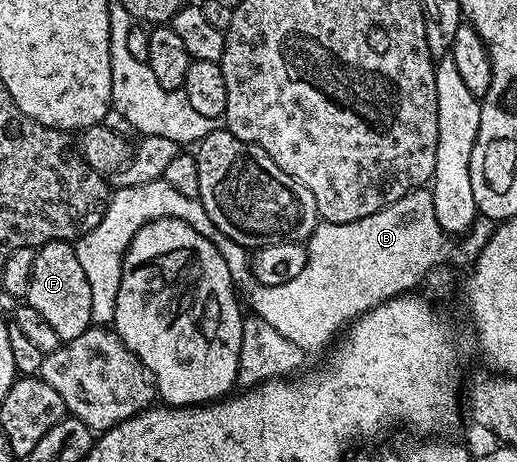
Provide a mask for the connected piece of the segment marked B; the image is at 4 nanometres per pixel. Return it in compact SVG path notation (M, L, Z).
M162 177L147 181L147 185L116 188L109 196L109 205L99 225L76 240L79 265L87 276L87 285L91 285L94 324L112 324L125 251L135 233L156 219L178 219L191 225L195 233L203 233L203 237L219 249L223 261L227 261L227 273L231 273L234 288L249 294L252 314L267 321L267 325L273 326L287 337L287 341L299 345L299 349L307 353L324 352L349 322L385 300L412 292L417 288L415 286L426 280L429 272L444 264L441 262L449 251L449 239L437 221L435 207L417 207L417 195L411 191L399 201L359 221L318 220L316 229L305 243L308 261L302 272L293 282L268 287L255 281L247 248L231 241L231 237L218 229L215 221L207 217L207 209L203 209L200 199L183 197L183 193L171 189Z

